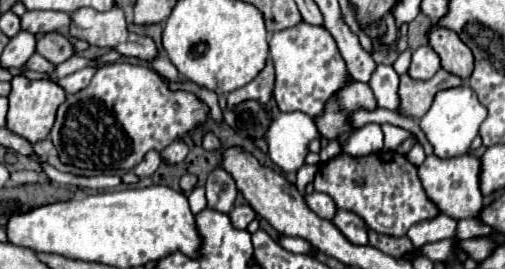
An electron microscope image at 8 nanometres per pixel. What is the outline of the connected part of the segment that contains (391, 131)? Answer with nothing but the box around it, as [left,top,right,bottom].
[381,123,415,151]

